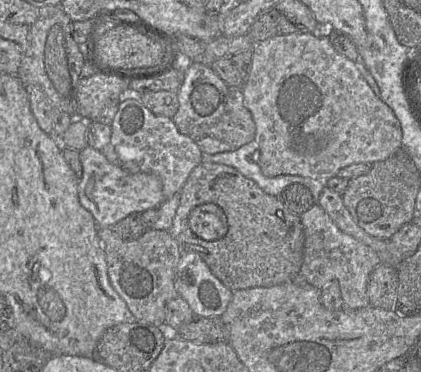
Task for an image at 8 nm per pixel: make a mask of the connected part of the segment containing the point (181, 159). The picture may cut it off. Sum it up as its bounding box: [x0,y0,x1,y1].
[101,94,204,200]

